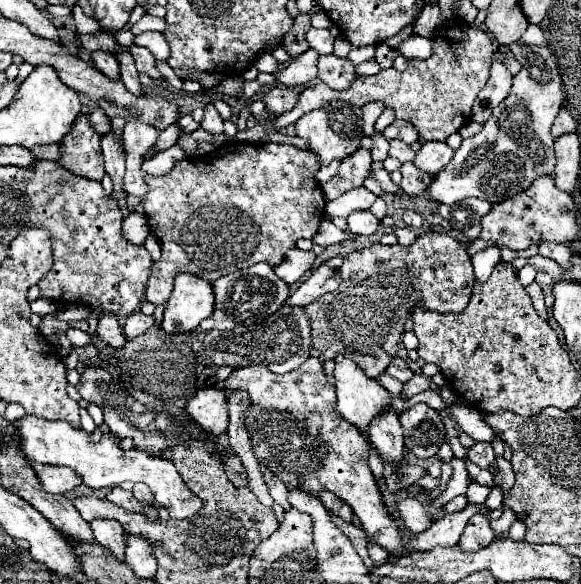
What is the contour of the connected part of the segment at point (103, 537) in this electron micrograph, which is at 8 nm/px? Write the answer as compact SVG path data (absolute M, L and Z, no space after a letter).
M95 519L89 523L91 529L93 529L93 535L95 539L111 549L111 553L123 561L125 559L125 545L123 545L123 527L119 525L119 521L113 521L113 519Z

